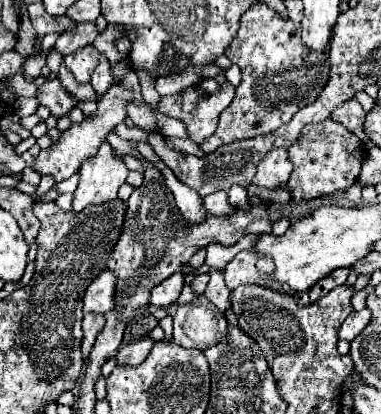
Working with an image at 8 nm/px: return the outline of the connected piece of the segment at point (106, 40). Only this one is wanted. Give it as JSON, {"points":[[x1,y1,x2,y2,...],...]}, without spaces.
{"points":[[111,27,111,29,107,29,105,33,99,33,99,37,93,41,93,47,99,51,99,53,103,53,107,59,109,59,109,63,111,65,115,65,119,59,123,59,123,55,115,49,115,39,117,37,121,37,123,35,123,29,117,29,117,27]]}

